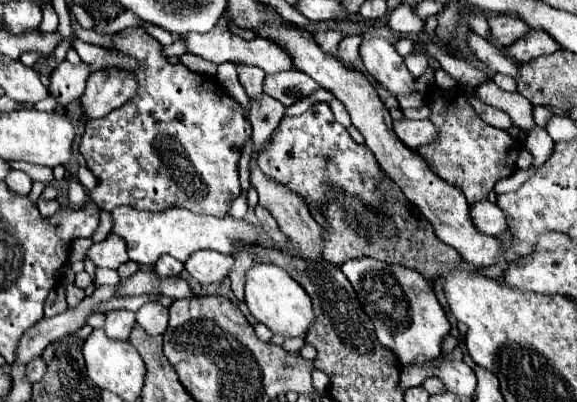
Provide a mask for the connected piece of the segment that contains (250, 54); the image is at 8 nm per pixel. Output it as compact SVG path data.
M221 17L215 25L215 29L207 31L207 33L187 33L187 35L179 35L179 39L185 43L187 53L199 55L207 61L213 63L235 63L235 65L253 65L263 69L265 73L279 73L285 69L293 69L293 61L291 57L287 57L287 53L273 41L267 41L263 37L255 37L251 41L245 41L243 37L235 35L229 21L225 21L225 17Z

